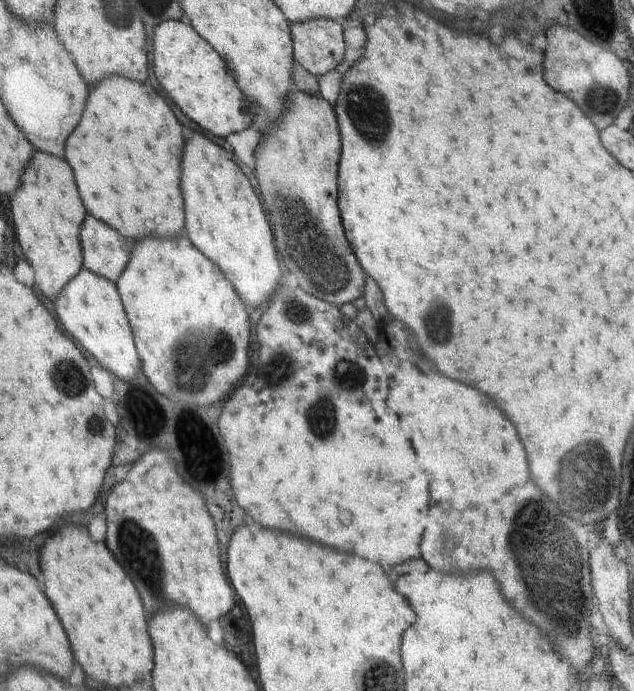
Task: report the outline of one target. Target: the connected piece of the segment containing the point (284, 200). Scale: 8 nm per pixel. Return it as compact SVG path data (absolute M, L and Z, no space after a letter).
M295 86L292 88L288 112L273 128L270 134L260 138L256 148L256 180L262 202L266 202L266 210L270 210L274 234L278 234L278 254L282 254L282 262L296 276L302 290L340 308L340 304L362 296L366 278L365 270L360 268L361 264L354 258L354 252L346 240L336 202L339 195L336 172L339 169L342 146L334 106L320 94L303 93Z

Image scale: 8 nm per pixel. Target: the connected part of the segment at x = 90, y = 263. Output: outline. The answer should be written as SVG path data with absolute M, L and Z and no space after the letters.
M94 216L86 218L86 226L82 226L81 243L86 254L86 268L112 282L124 272L134 246L132 240L126 240Z

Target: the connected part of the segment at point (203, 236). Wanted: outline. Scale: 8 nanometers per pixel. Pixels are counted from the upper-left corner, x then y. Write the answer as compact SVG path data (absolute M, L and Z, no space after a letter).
M198 132L186 142L186 182L182 182L182 190L186 190L186 234L194 246L226 270L226 278L234 282L234 290L242 294L242 300L250 308L256 308L264 304L278 286L280 266L274 238L246 174L236 162L222 160L220 154L222 148Z

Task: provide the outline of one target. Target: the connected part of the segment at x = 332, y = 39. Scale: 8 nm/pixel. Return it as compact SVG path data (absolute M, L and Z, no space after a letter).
M314 19L292 24L295 60L310 74L322 76L344 56L344 38L338 21Z

